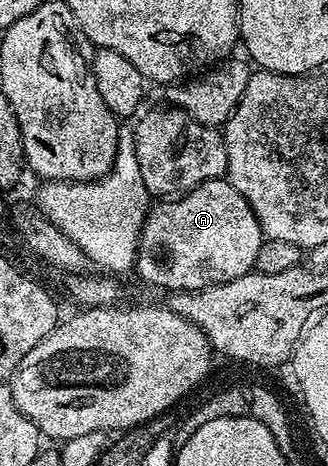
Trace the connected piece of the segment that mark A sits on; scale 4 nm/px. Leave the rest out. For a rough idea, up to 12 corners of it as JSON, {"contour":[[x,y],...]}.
{"contour":[[228,179],[150,208],[135,273],[169,293],[254,272],[259,219]]}

